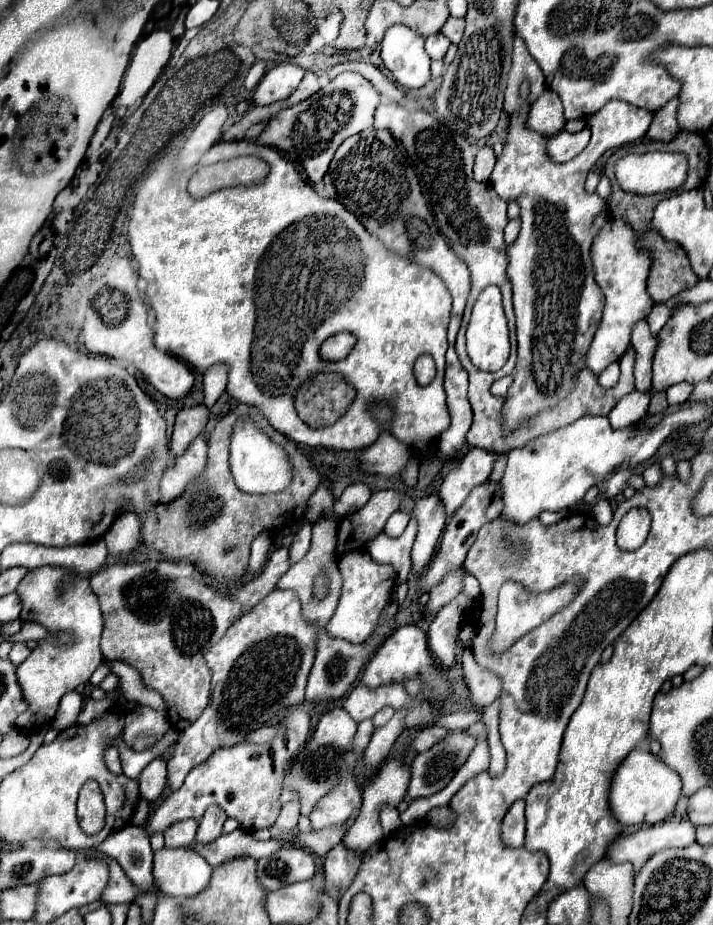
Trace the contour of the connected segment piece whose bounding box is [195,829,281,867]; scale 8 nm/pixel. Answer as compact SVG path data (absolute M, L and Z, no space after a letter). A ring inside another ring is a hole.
M235 829L229 835L221 835L219 839L215 839L209 845L201 845L197 843L195 849L199 853L207 853L207 861L215 867L219 863L223 863L223 859L231 859L235 855L251 855L255 859L261 859L265 855L271 855L273 851L279 849L279 841L269 839L269 841L257 841L253 839L253 835L245 829ZM209 847L209 849L205 849Z

